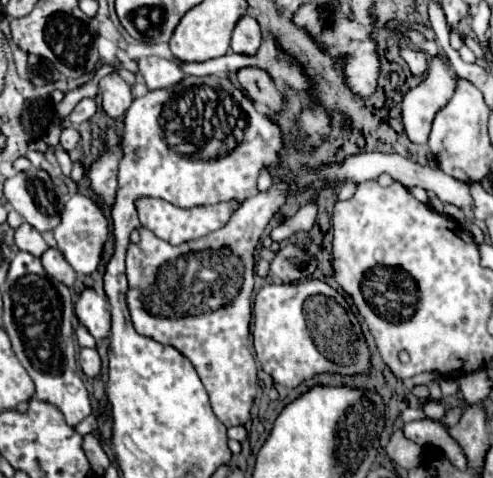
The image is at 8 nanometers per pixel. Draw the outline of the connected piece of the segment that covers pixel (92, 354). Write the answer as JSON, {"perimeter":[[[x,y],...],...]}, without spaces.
{"perimeter":[[[81,349],[79,351],[79,365],[87,377],[97,377],[101,369],[101,359],[97,349]]]}

